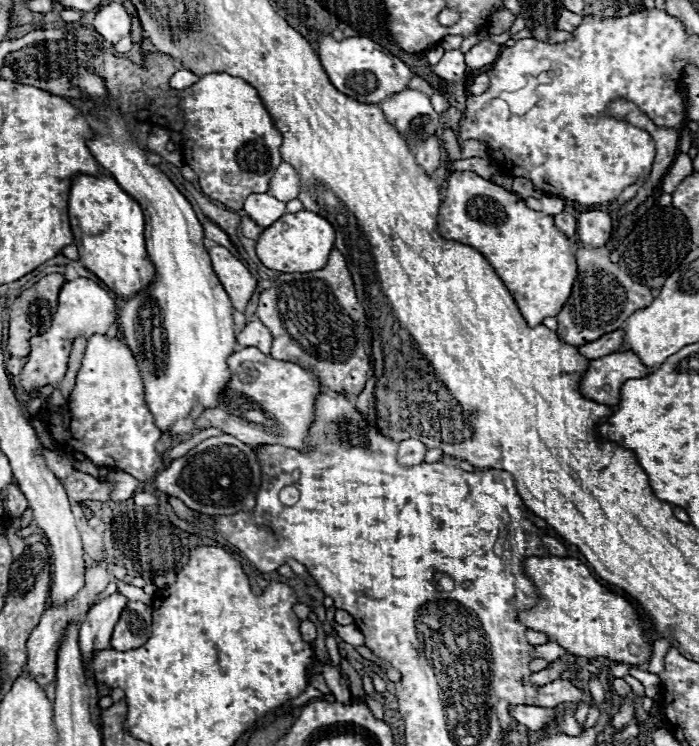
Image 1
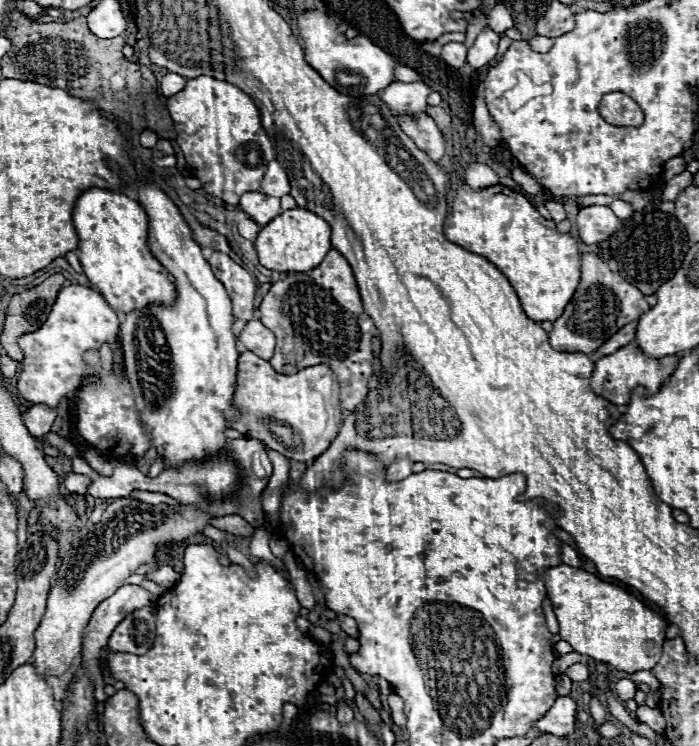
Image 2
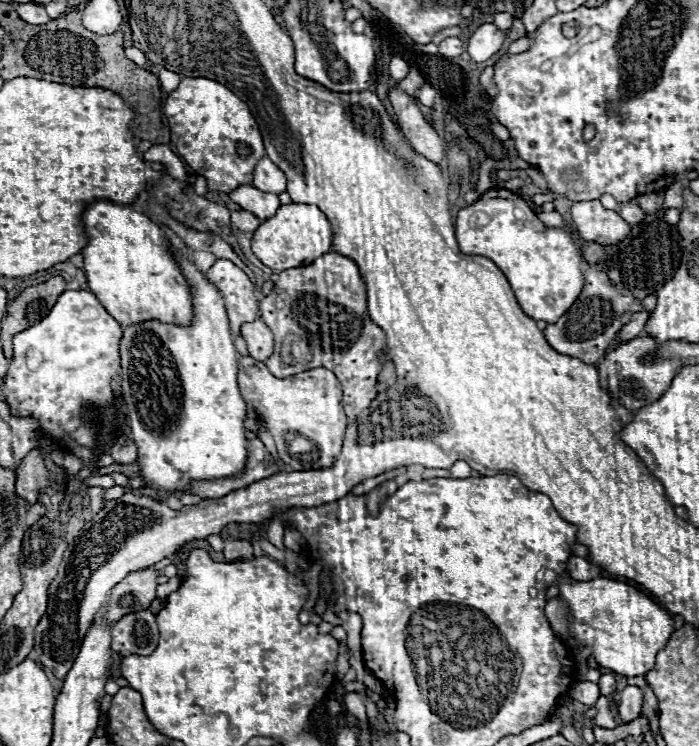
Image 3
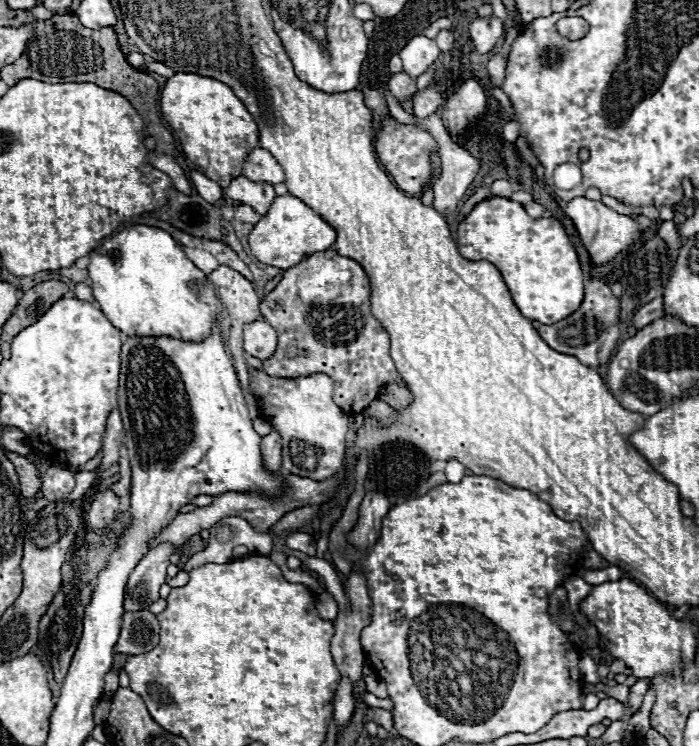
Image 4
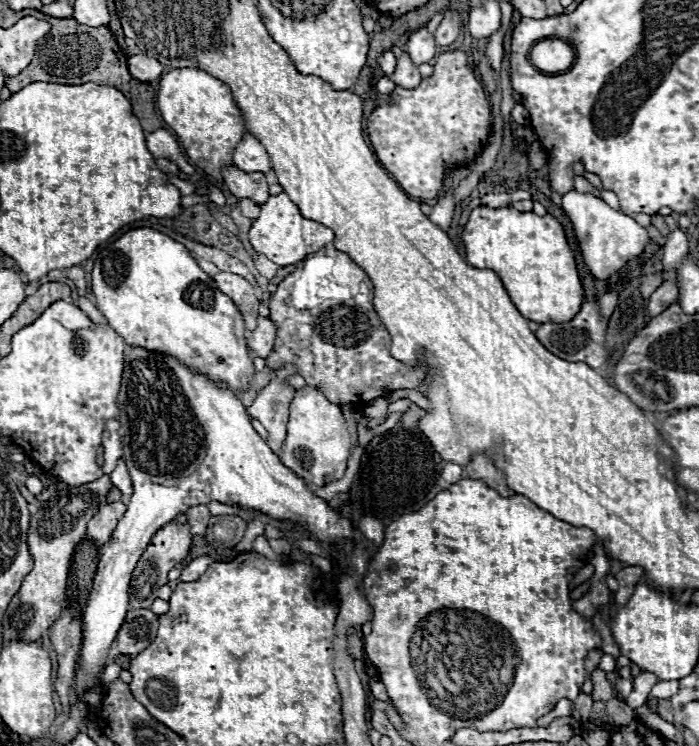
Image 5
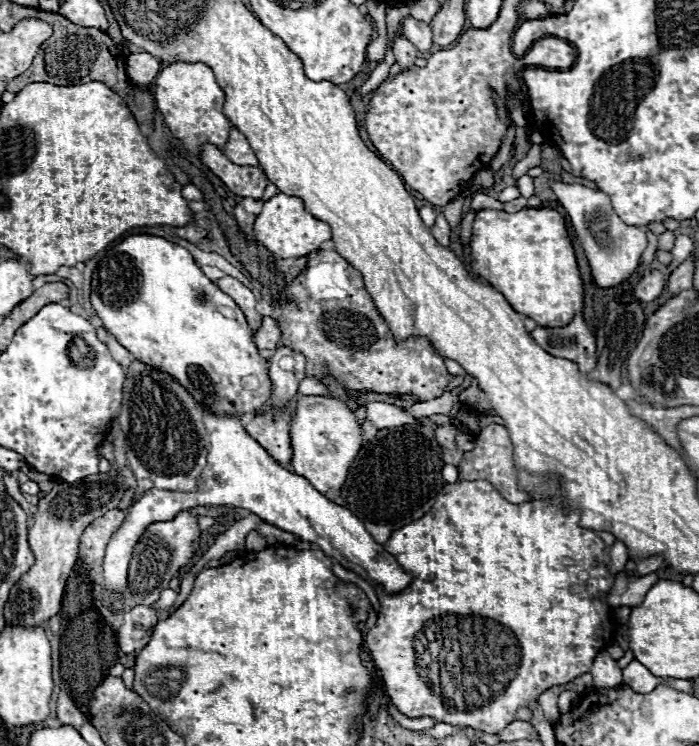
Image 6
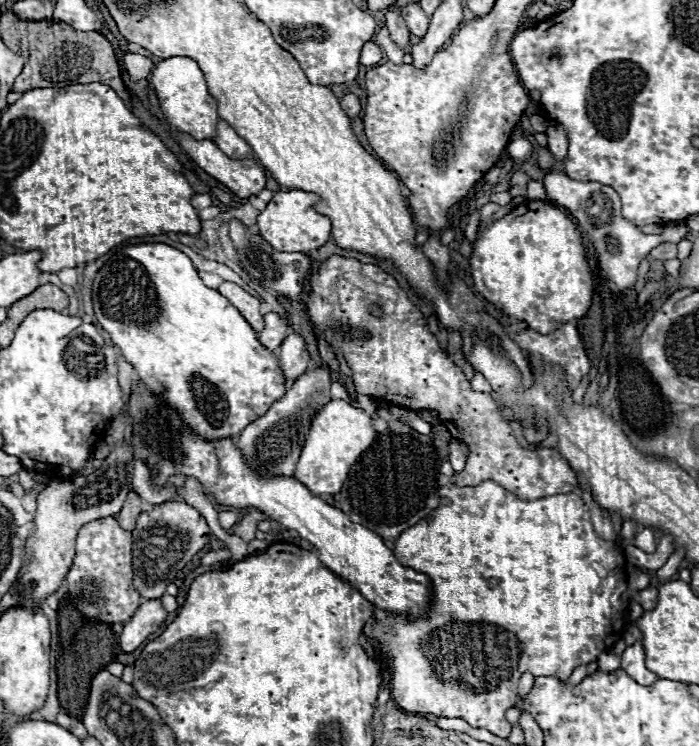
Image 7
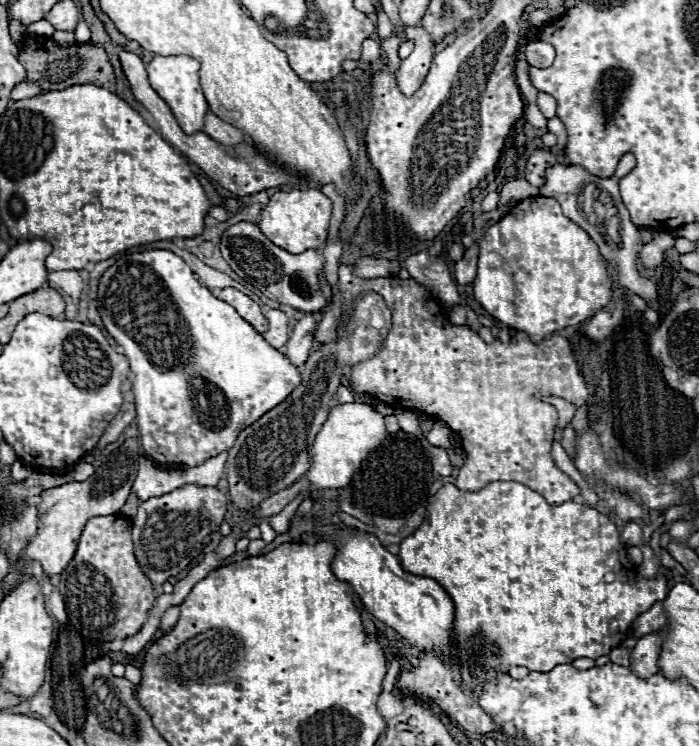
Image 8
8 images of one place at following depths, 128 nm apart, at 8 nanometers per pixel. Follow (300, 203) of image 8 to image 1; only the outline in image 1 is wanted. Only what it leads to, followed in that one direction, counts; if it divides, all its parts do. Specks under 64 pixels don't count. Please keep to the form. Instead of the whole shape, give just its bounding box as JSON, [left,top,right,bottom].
[256,210,334,272]

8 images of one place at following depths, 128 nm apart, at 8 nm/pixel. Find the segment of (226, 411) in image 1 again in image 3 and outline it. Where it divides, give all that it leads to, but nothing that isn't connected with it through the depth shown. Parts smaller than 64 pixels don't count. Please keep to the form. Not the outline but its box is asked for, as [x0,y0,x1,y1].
[238,356,348,470]

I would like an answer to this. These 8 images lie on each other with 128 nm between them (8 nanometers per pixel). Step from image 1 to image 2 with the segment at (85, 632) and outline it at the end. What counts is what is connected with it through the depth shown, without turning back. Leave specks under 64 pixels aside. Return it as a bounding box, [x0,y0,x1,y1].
[82,584,156,702]

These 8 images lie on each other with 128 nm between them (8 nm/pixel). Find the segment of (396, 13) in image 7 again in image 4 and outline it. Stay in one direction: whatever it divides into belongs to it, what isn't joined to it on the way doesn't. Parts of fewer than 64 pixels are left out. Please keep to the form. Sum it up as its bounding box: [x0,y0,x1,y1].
[388,72,418,104]

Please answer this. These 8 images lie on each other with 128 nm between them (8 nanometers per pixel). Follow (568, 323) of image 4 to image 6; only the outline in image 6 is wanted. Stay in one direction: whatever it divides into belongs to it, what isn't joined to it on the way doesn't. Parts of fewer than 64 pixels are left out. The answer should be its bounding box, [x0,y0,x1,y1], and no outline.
[530,314,596,374]

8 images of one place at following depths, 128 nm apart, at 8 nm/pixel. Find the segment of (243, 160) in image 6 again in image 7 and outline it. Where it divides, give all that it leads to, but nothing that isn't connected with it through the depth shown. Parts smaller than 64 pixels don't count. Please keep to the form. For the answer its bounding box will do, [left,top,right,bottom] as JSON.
[214,120,252,160]

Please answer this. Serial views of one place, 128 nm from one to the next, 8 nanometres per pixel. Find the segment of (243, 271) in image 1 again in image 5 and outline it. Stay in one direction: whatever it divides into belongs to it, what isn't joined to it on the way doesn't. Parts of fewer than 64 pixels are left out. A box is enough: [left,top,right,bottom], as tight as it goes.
[214,272,258,330]

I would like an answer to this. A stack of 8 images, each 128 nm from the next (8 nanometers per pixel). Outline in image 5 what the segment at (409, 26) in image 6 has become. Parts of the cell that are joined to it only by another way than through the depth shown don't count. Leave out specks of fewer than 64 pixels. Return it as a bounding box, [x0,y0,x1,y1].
[406,26,437,64]

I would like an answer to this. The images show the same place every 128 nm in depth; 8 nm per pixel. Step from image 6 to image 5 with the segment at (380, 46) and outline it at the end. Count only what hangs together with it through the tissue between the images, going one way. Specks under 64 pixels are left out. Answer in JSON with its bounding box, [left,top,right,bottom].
[380,52,396,76]

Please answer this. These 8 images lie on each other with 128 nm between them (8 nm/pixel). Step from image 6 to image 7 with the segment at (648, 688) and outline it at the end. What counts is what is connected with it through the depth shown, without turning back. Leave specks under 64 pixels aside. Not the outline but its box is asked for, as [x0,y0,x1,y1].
[622,642,658,684]

